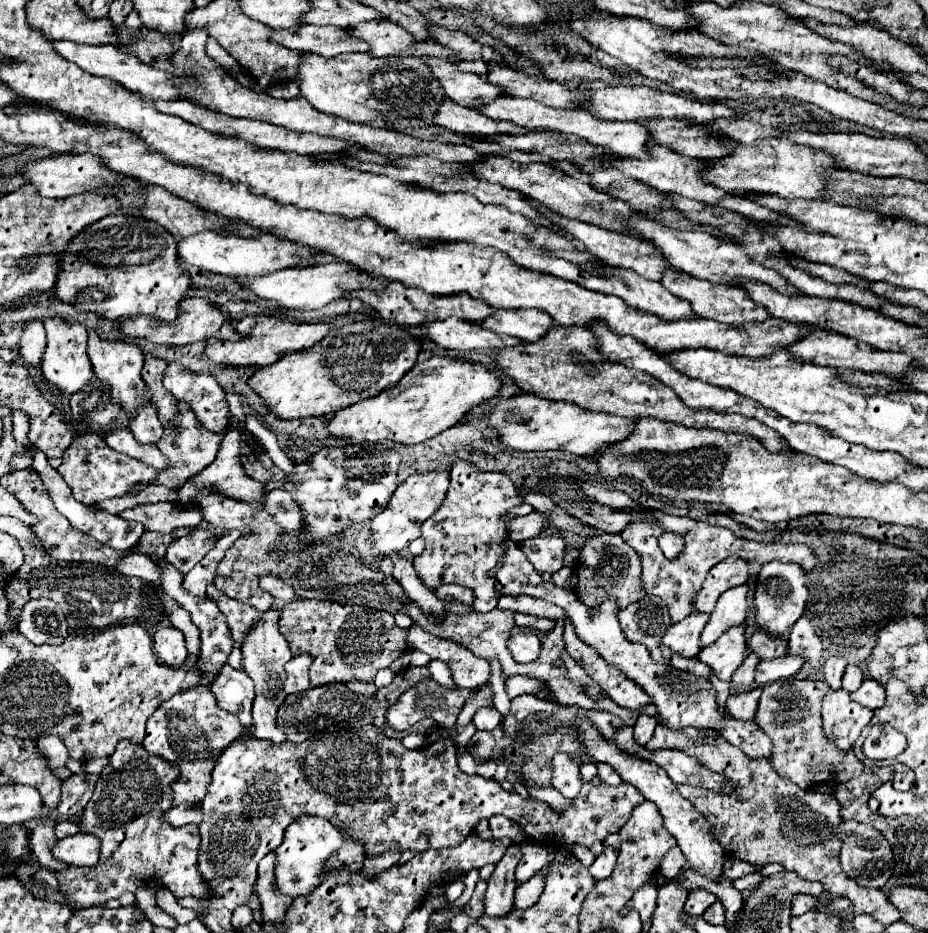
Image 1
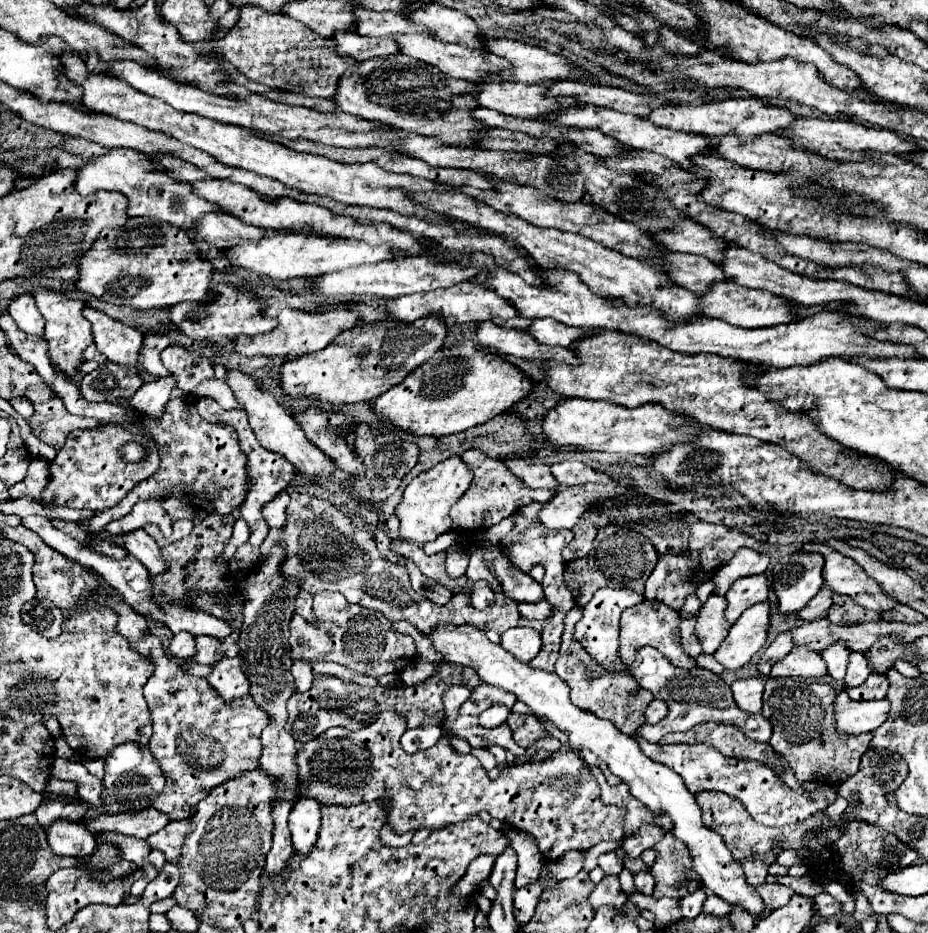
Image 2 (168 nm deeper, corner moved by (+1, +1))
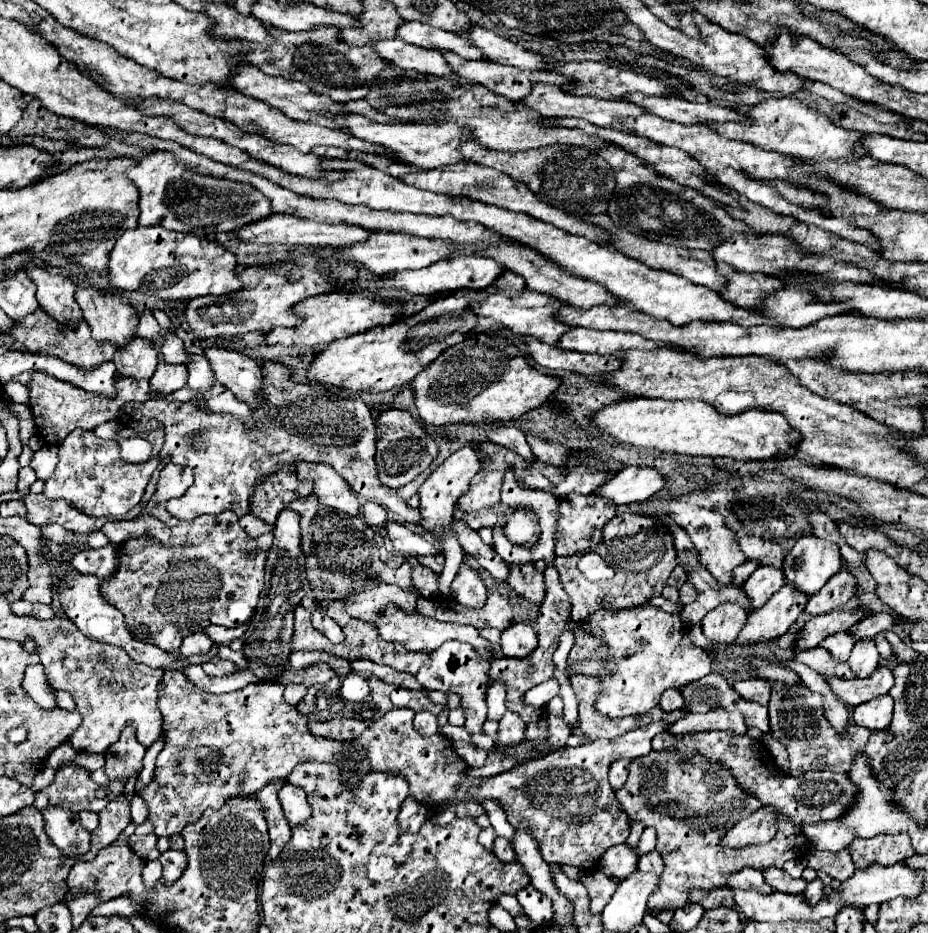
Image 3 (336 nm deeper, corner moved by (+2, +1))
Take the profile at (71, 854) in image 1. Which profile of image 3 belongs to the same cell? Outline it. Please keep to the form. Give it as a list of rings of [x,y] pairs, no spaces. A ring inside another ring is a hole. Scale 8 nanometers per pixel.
[[[49,806],[43,814],[45,832],[65,856],[81,856],[89,850],[91,834],[81,826],[75,812]]]

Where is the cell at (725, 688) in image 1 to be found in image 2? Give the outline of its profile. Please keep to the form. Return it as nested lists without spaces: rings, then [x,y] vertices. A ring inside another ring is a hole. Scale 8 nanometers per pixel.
[[[700,654],[698,660],[696,660],[696,666],[704,666],[704,668],[712,670],[712,672],[718,674],[718,676],[722,676],[722,672],[724,672],[722,664],[718,664],[718,662],[716,662],[712,656],[708,656],[708,654]]]

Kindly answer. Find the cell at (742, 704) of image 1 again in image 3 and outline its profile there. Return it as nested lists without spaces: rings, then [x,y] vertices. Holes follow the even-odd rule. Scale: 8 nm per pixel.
[[[749,678],[749,680],[741,680],[735,682],[733,688],[751,702],[759,702],[759,704],[767,704],[769,696],[771,696],[771,682],[759,680],[759,678]]]

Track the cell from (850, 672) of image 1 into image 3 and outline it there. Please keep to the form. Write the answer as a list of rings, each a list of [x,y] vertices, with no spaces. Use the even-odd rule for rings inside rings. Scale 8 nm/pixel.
[[[873,640],[855,642],[855,648],[849,656],[849,664],[851,664],[853,672],[857,674],[857,678],[871,676],[871,672],[875,672],[877,666],[881,664],[881,654],[877,652],[875,642]]]

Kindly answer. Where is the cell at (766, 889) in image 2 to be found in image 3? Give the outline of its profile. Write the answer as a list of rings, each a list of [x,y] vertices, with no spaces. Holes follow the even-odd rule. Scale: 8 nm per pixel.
[[[745,868],[741,872],[735,872],[729,876],[727,886],[731,888],[745,888],[745,890],[757,890],[761,894],[771,894],[773,888],[763,880],[763,874],[753,870],[753,868]]]

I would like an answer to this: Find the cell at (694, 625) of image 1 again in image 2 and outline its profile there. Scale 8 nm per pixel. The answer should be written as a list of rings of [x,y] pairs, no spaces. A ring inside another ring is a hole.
[[[710,596],[696,614],[694,634],[704,654],[712,654],[720,646],[730,628],[730,624],[724,620],[724,608],[726,600],[722,596]]]

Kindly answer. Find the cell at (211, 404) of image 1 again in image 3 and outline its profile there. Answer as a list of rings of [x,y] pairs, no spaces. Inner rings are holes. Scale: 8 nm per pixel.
[[[173,330],[165,332],[161,354],[163,354],[163,360],[169,364],[187,364],[187,352],[183,348],[183,340],[177,338]]]

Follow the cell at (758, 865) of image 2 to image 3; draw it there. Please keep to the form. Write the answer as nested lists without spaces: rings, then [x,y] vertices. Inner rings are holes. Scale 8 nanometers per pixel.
[[[651,750],[647,756],[633,760],[625,788],[615,794],[631,822],[641,820],[645,826],[657,830],[657,850],[665,860],[665,870],[659,890],[649,898],[649,908],[681,908],[687,904],[691,888],[719,888],[725,886],[729,874],[741,868],[783,868],[787,860],[805,860],[811,852],[801,828],[789,824],[789,820],[777,822],[777,834],[769,844],[745,848],[721,846],[721,836],[725,836],[737,820],[759,810],[761,802],[733,780],[729,768],[721,768],[721,764],[711,760],[701,760],[701,756],[683,758],[677,756],[677,752]]]

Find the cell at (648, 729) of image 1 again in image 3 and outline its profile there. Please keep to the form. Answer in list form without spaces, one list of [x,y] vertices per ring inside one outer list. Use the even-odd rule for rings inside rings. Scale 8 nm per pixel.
[[[669,688],[663,692],[661,696],[661,704],[659,704],[665,712],[673,712],[673,710],[679,710],[685,706],[685,700],[681,696],[681,690],[679,688]]]

